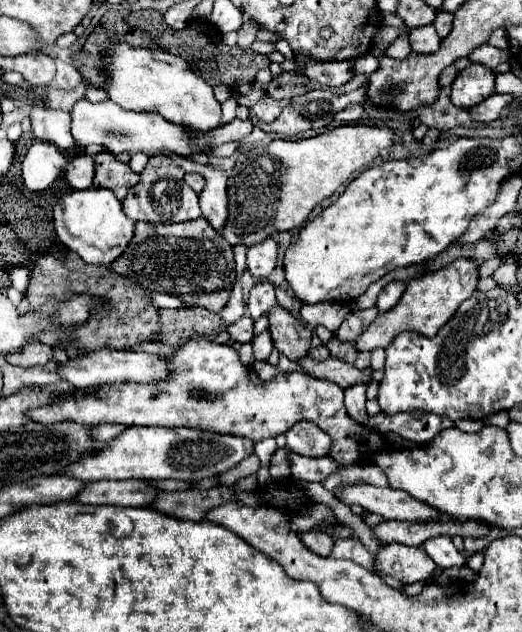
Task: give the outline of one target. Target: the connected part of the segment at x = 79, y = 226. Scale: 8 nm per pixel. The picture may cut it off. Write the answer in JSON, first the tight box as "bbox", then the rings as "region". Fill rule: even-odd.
{"bbox":[53,187,135,267],"region":[[[91,187],[83,191],[71,191],[59,199],[53,209],[53,217],[59,241],[91,265],[111,267],[127,251],[135,233],[135,221],[123,213],[121,201],[117,201],[109,189]]]}

